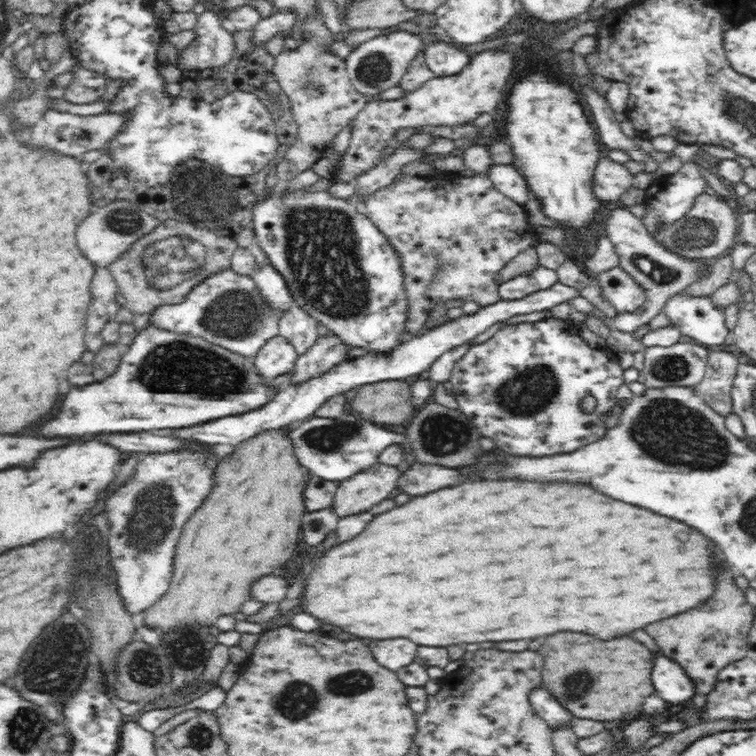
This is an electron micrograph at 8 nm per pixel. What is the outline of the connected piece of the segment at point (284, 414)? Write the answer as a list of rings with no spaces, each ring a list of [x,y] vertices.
[[[559,280],[554,282],[550,288],[539,290],[537,293],[530,294],[529,297],[522,300],[498,301],[496,304],[480,307],[474,314],[462,315],[456,319],[428,330],[424,335],[414,335],[413,339],[402,346],[398,346],[398,350],[392,353],[390,358],[383,356],[371,356],[370,354],[356,355],[354,354],[348,360],[345,359],[341,364],[334,366],[330,371],[325,372],[318,378],[303,385],[285,384],[281,386],[278,396],[274,396],[274,400],[269,405],[261,409],[246,413],[239,417],[228,417],[217,421],[209,422],[205,425],[196,425],[189,429],[180,429],[172,433],[188,440],[199,440],[206,444],[240,444],[242,440],[248,440],[252,436],[258,436],[270,430],[280,430],[300,423],[303,419],[312,417],[315,412],[324,404],[328,403],[330,398],[343,396],[346,392],[358,388],[358,386],[371,385],[386,381],[403,381],[408,376],[419,376],[422,372],[426,372],[440,356],[445,352],[470,343],[476,336],[480,336],[486,332],[490,326],[504,322],[512,316],[518,314],[528,314],[529,312],[542,312],[542,310],[550,310],[558,304],[566,304],[570,300],[582,297],[581,288],[564,284]]]

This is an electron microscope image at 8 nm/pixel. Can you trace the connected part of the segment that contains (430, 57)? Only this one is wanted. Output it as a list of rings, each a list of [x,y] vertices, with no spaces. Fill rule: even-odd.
[[[436,41],[425,45],[423,50],[424,63],[434,76],[450,76],[464,68],[468,62],[469,54],[459,50],[452,43]]]

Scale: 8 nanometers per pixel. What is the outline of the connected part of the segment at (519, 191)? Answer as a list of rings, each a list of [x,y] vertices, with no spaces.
[[[494,165],[487,174],[488,179],[508,198],[525,205],[535,198],[528,186],[526,177],[513,165]]]

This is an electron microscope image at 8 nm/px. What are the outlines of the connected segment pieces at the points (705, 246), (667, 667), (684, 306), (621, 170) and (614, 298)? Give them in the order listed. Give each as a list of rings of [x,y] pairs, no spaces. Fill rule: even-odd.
[[[703,194],[697,198],[693,209],[684,218],[666,226],[662,232],[662,244],[684,257],[716,260],[730,253],[737,243],[739,219],[734,211],[735,205],[730,201],[719,196]]]
[[[664,656],[656,658],[652,680],[656,696],[666,700],[669,705],[684,704],[698,693],[695,682],[689,674],[678,663]]]
[[[682,291],[674,294],[662,304],[662,314],[668,318],[670,327],[684,336],[686,341],[691,341],[709,349],[720,349],[725,345],[726,336],[730,330],[726,327],[726,316],[724,306],[713,301],[713,294],[708,296],[691,296],[688,292]]]
[[[604,154],[594,175],[594,194],[600,200],[620,200],[635,187],[635,175],[623,164],[612,161]]]
[[[622,267],[605,272],[597,281],[600,299],[612,305],[617,313],[633,313],[646,304],[644,287]]]

